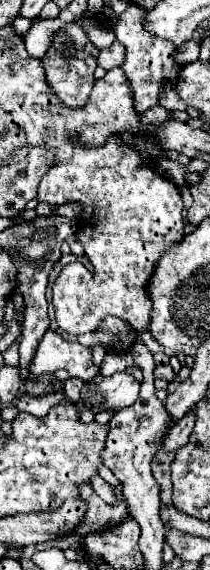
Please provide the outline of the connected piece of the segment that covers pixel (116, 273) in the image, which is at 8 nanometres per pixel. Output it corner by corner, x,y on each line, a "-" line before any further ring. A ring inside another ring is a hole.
112,136
100,148
76,148
72,162
54,164
40,182
38,202
48,202
52,206
80,202
84,208
76,226
78,242
94,264
94,292
84,294
84,300
88,302
70,302
70,296
66,300
66,294
62,294
60,276
52,288
56,322
70,336
94,332
106,316
124,318
138,332
150,328
152,298
148,292
148,280
164,252
184,238
180,192
150,166
152,164
142,160
136,152
126,152
120,138
-
114,178
122,180
114,182

